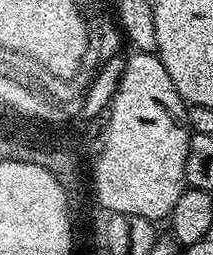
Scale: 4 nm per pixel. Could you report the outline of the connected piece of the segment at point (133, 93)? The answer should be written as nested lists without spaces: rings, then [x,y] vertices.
[[[133,51],[124,61],[124,73],[118,82],[118,90],[112,95],[112,102],[106,112],[106,131],[104,133],[104,148],[95,157],[96,176],[94,172],[94,184],[96,180],[96,200],[105,208],[105,213],[117,212],[123,216],[141,216],[153,222],[160,222],[160,219],[171,217],[174,210],[174,202],[184,193],[184,171],[186,170],[186,150],[188,149],[188,138],[190,129],[186,115],[186,101],[178,94],[174,82],[170,82],[170,74],[166,74],[166,66],[161,62],[156,52]]]

